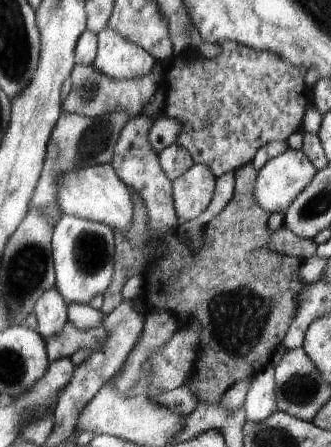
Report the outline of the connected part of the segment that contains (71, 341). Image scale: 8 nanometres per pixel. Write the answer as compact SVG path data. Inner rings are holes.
M68 320L59 333L44 339L48 360L53 363L61 358L70 358L82 348L89 348L91 351L102 350L107 334L107 330L103 326L77 329Z

